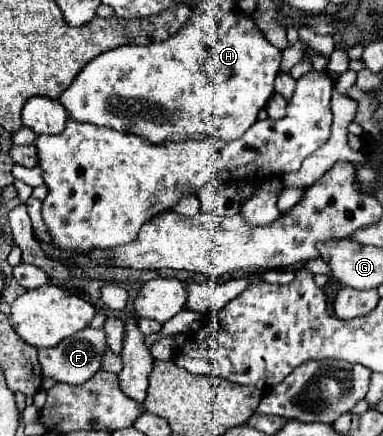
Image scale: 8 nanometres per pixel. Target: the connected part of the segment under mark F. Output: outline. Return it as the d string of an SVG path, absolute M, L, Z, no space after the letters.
M87 328L87 330L81 330L79 334L73 334L71 338L65 338L63 342L59 342L59 346L39 348L37 352L39 352L39 364L43 370L43 376L65 384L83 384L99 370L103 350L105 350L105 332Z

